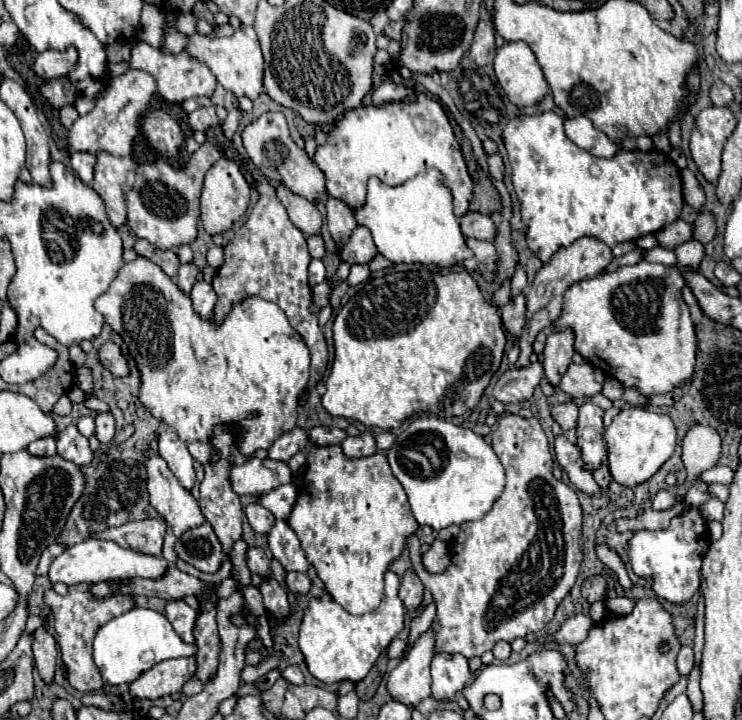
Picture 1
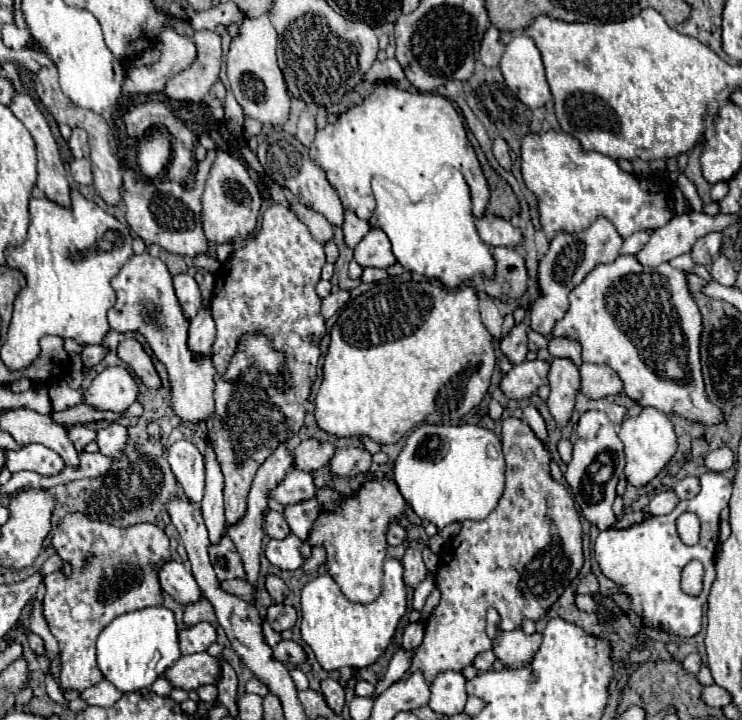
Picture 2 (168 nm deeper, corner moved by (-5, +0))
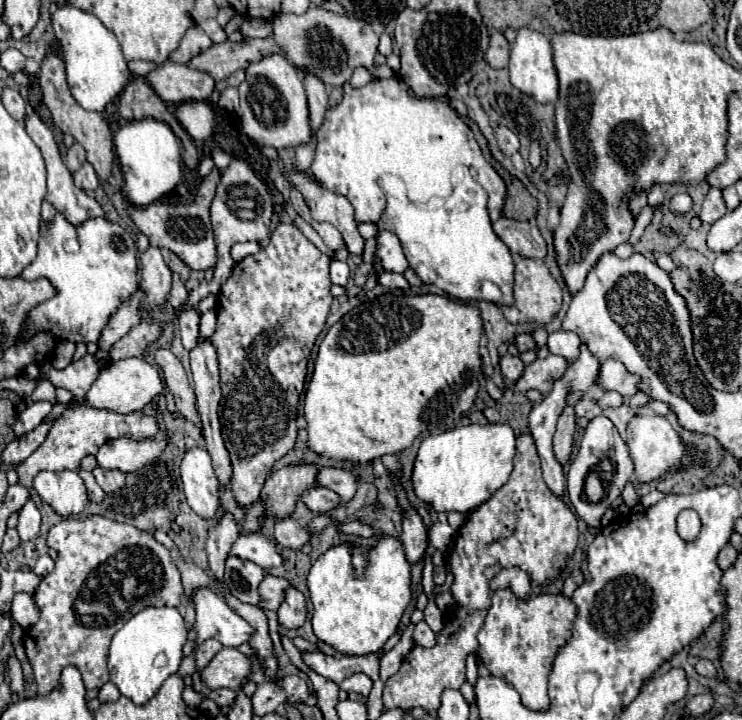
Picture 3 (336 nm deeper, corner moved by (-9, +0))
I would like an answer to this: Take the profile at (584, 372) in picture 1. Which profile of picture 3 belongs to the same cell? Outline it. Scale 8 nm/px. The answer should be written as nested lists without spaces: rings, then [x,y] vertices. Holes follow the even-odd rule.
[[[606,359],[602,361],[598,383],[606,391],[618,391],[620,395],[634,395],[638,391],[640,377],[630,373],[620,361]]]

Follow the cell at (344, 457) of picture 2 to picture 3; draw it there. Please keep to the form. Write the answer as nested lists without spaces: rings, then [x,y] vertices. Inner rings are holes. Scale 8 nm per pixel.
[[[322,467],[316,475],[316,485],[336,491],[344,501],[350,501],[358,489],[352,471],[344,471],[336,467]]]

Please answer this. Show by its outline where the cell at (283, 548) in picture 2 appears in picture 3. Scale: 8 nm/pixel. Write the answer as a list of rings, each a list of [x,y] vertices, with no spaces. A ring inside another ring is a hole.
[[[240,535],[236,539],[236,543],[232,545],[230,553],[232,557],[238,557],[242,561],[252,561],[262,569],[270,569],[270,567],[278,567],[282,565],[282,557],[276,549],[276,545],[272,541],[268,541],[262,535]]]

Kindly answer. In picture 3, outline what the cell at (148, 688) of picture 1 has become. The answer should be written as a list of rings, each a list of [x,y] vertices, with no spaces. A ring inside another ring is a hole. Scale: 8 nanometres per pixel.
[[[224,647],[202,671],[202,681],[206,681],[210,689],[228,687],[238,691],[250,673],[252,673],[250,657],[246,657],[238,649]]]

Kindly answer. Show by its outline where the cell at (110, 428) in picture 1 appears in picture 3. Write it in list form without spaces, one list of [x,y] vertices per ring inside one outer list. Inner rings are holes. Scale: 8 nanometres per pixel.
[[[158,437],[148,443],[136,443],[132,439],[114,439],[96,453],[98,467],[118,469],[122,473],[134,473],[144,465],[158,459],[168,447],[170,437]]]

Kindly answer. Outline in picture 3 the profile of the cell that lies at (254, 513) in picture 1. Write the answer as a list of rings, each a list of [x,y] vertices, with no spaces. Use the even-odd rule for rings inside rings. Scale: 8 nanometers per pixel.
[[[292,517],[276,521],[274,537],[282,547],[288,547],[292,551],[302,549],[310,541],[310,535],[306,533],[306,529],[298,521],[294,521]]]

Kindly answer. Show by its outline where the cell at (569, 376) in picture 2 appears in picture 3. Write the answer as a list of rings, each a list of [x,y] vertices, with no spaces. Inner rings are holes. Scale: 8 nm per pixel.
[[[566,407],[564,413],[558,419],[558,427],[554,433],[554,457],[560,465],[566,465],[572,453],[572,437],[574,437],[574,429],[576,429],[576,417],[574,417],[574,407]]]

